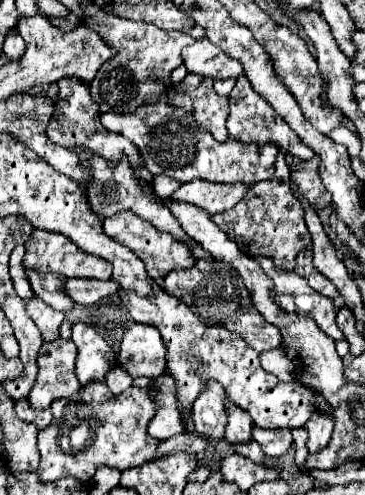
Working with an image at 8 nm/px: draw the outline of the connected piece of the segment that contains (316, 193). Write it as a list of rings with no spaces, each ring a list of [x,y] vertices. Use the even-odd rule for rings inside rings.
[[[317,155],[309,161],[301,161],[301,159],[293,157],[293,163],[291,163],[291,177],[295,181],[293,193],[307,197],[315,209],[323,209],[323,207],[331,205],[331,199],[329,199],[329,191],[323,187],[321,179],[319,179],[317,169],[319,169]]]

